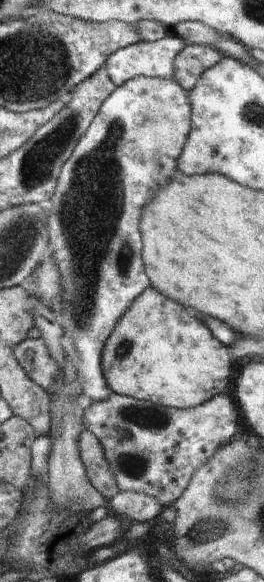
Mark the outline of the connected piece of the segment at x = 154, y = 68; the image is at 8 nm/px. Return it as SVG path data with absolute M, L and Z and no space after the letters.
M173 33L157 41L141 40L119 48L106 59L104 67L117 87L140 75L172 79L175 56L184 47L185 42Z

